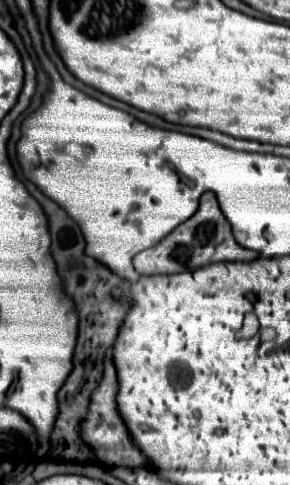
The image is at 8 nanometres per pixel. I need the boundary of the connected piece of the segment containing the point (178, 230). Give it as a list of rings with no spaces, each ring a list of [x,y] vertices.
[[[204,192],[200,198],[200,206],[192,218],[176,226],[164,240],[160,240],[156,246],[142,250],[134,258],[134,268],[142,276],[154,276],[154,274],[178,274],[188,270],[198,270],[202,266],[208,266],[212,262],[248,262],[254,260],[258,254],[246,248],[240,248],[232,236],[230,224],[224,218],[224,214],[218,208],[216,196],[212,192]]]

